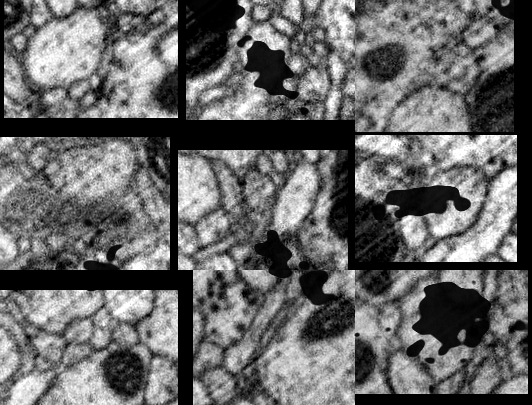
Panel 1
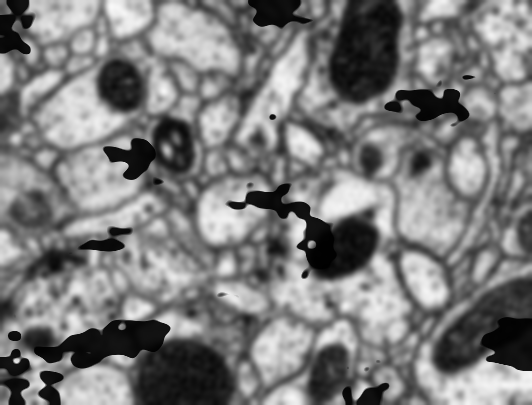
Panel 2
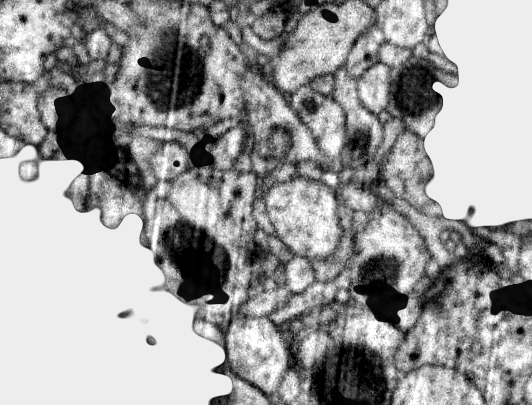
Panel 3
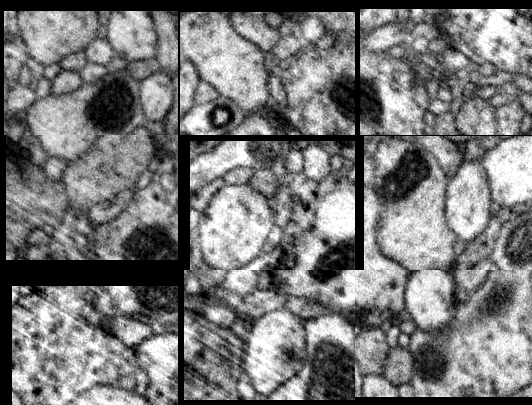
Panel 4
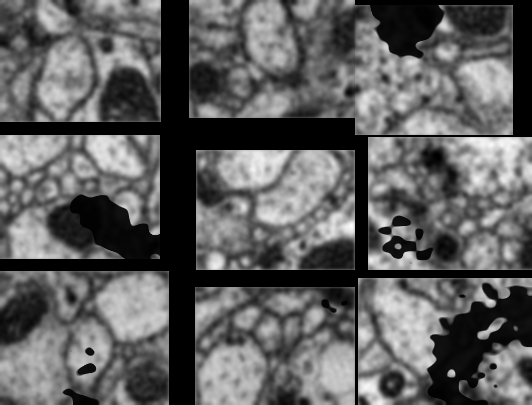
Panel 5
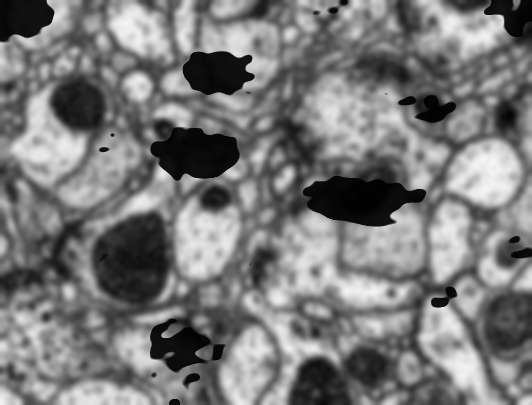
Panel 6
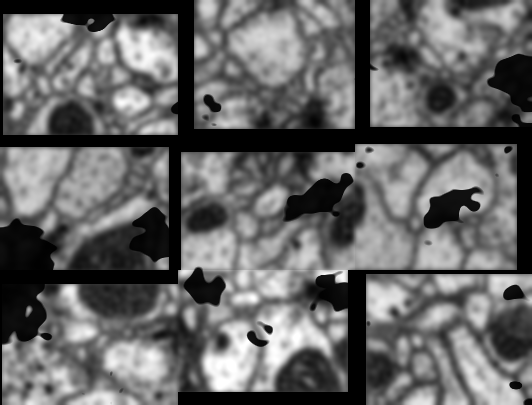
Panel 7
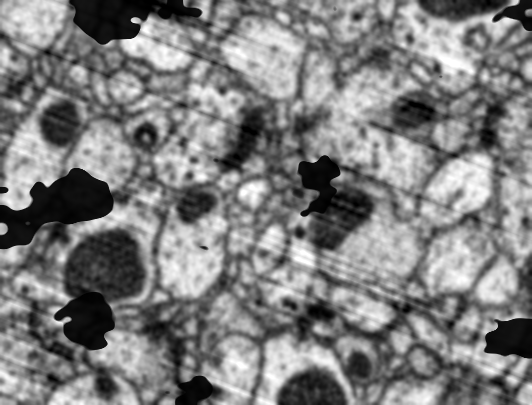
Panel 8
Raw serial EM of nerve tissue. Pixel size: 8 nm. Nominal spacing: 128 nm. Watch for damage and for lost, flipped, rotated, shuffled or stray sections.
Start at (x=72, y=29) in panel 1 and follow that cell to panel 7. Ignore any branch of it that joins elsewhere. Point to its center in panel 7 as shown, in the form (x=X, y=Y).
(x=201, y=259)

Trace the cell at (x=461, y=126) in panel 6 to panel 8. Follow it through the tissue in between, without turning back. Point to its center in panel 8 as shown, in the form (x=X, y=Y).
(x=450, y=136)

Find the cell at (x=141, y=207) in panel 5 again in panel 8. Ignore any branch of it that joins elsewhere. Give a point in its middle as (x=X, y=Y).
(x=125, y=87)

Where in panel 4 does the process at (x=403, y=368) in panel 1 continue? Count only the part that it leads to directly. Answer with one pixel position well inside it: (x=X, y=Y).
(x=431, y=290)

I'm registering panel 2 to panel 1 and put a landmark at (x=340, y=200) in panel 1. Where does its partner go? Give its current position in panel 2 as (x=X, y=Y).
(x=348, y=51)

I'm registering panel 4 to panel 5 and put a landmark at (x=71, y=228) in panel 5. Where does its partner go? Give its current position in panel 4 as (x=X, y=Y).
(x=93, y=115)

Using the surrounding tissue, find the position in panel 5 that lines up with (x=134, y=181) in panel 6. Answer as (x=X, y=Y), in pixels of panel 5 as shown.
(x=329, y=195)

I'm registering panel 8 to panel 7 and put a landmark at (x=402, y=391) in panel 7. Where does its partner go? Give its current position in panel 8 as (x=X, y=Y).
(x=391, y=387)

